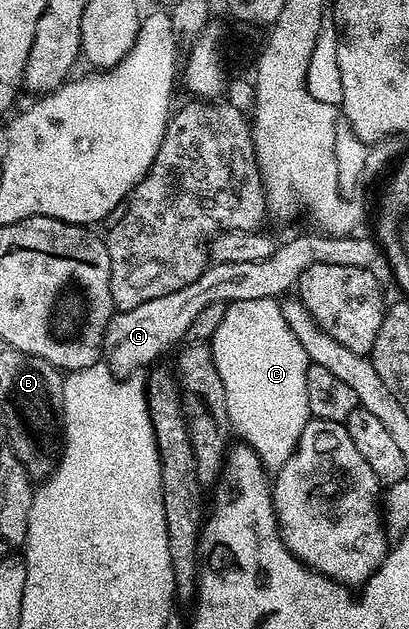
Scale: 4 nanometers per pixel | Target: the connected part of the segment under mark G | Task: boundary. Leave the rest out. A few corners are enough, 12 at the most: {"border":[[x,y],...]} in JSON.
{"border":[[305,233],[265,261],[212,262],[112,314],[101,355],[150,368],[207,307],[280,298],[313,264],[374,268],[372,237]]}

